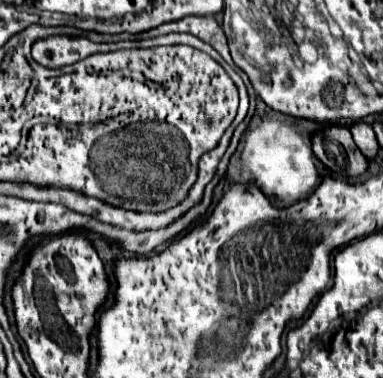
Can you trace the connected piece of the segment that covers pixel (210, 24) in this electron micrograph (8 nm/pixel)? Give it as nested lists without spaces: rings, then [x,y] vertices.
[[[186,16],[178,22],[168,22],[164,26],[148,30],[142,34],[142,38],[152,38],[152,36],[160,36],[160,34],[170,34],[170,32],[190,32],[190,34],[198,36],[200,40],[210,44],[218,54],[222,54],[230,66],[234,66],[234,62],[228,54],[226,36],[224,36],[222,28],[218,26],[218,22],[214,20],[214,16]]]

